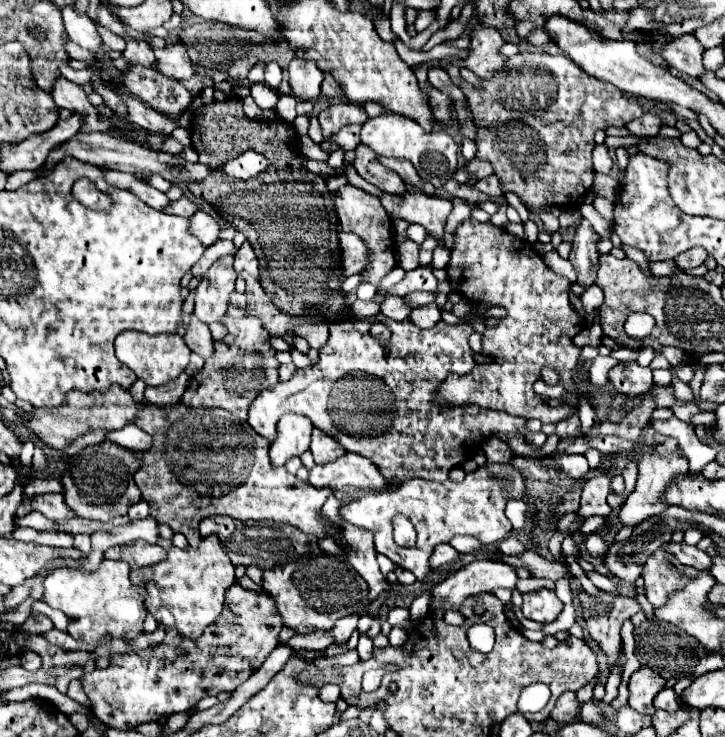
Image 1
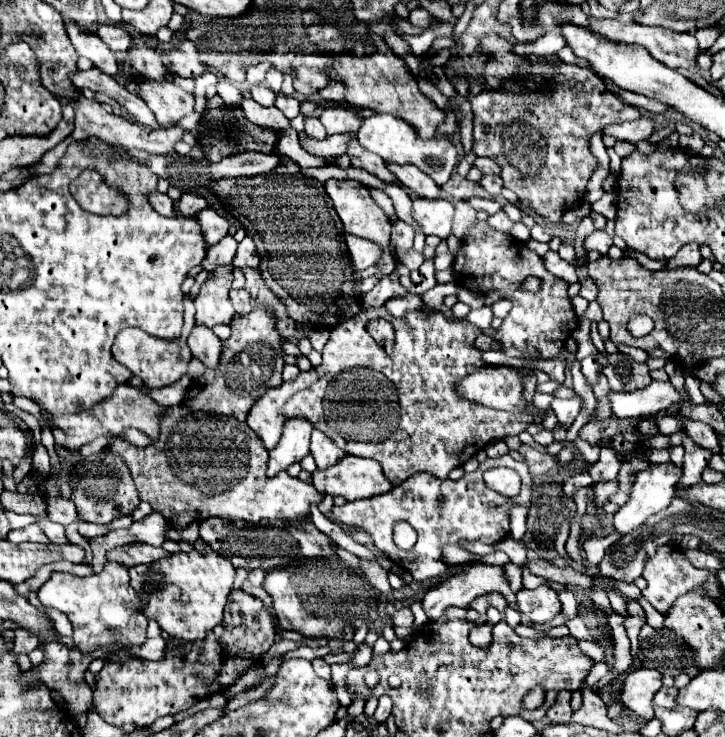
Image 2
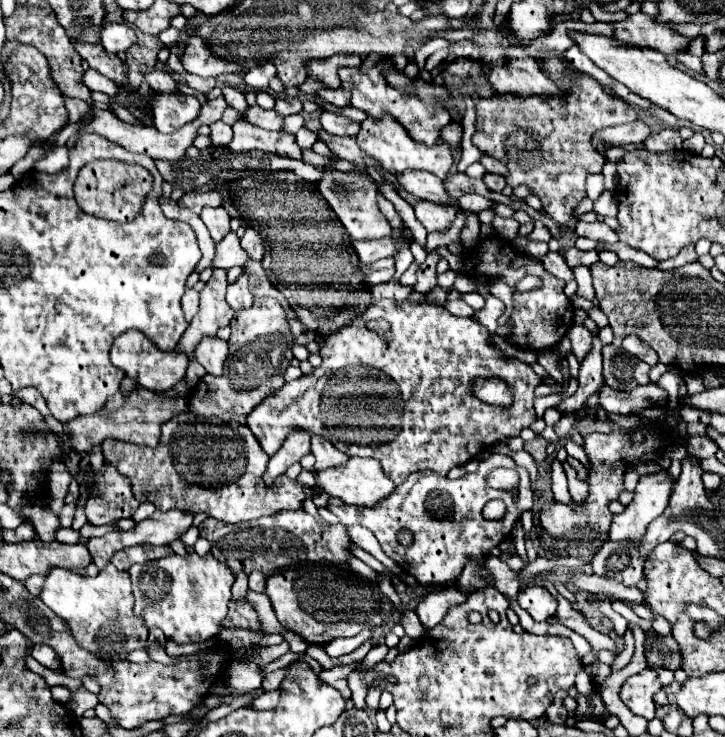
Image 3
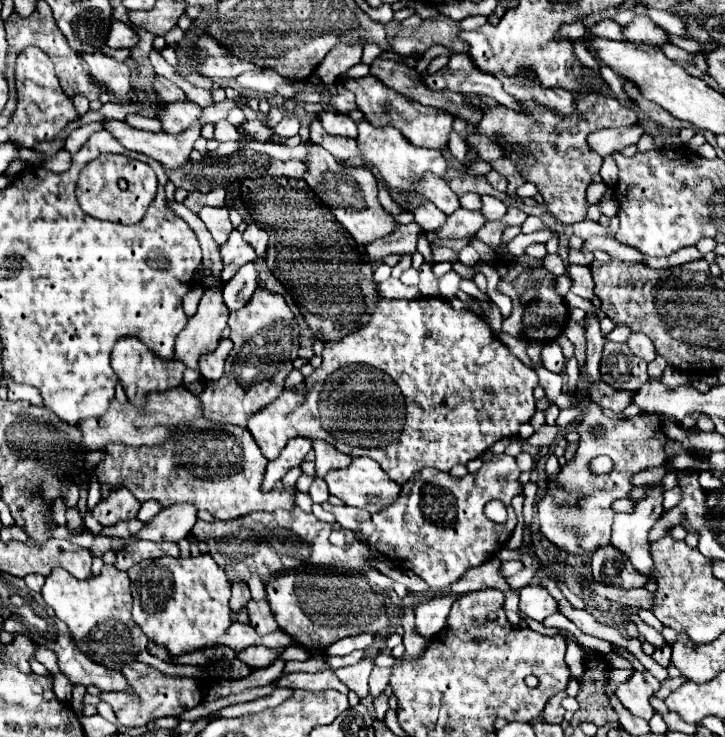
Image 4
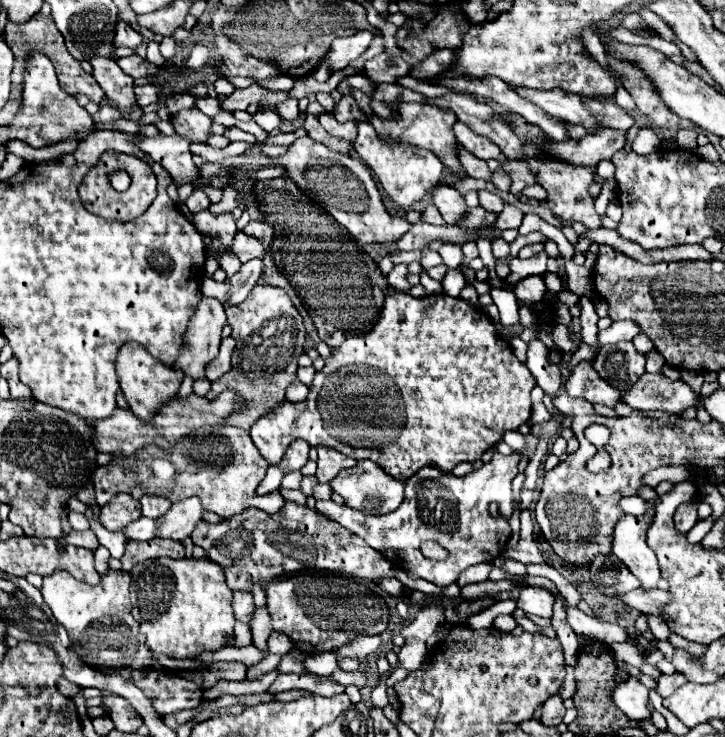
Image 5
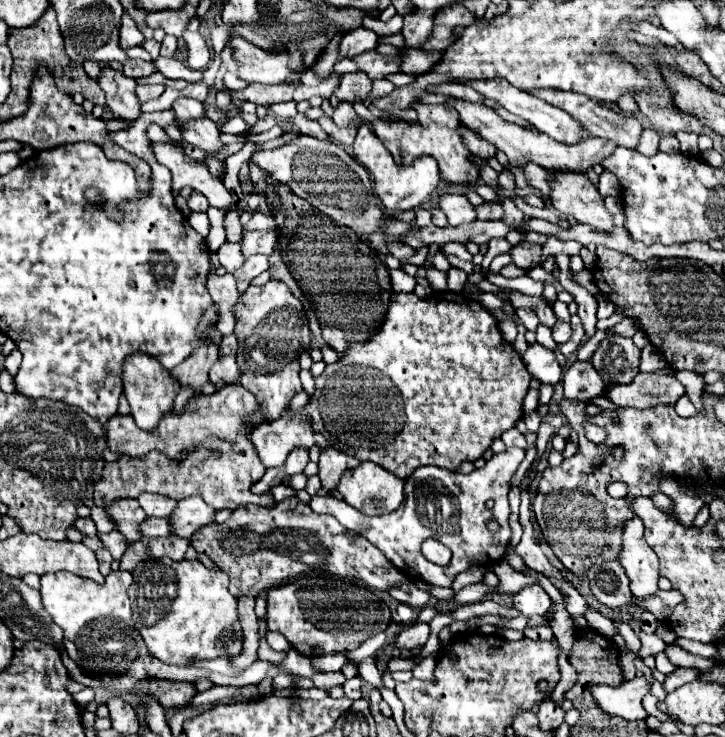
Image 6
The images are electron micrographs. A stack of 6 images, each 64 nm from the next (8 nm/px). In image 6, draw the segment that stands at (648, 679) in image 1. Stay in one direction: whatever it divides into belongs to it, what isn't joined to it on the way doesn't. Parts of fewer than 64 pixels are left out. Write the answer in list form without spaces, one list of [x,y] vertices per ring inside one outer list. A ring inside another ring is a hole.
[[[636,676],[630,682],[622,682],[620,686],[612,688],[606,684],[594,684],[592,696],[598,708],[608,718],[622,718],[622,720],[644,720],[648,714],[642,706],[642,696],[650,690],[650,684],[644,676]]]

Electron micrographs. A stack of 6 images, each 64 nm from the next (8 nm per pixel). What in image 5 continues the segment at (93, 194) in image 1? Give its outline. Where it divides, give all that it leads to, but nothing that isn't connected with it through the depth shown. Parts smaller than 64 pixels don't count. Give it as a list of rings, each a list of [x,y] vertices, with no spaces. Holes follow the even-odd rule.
[[[106,150],[102,155],[102,158],[98,161],[98,166],[92,170],[90,176],[84,178],[84,182],[80,184],[78,193],[82,204],[88,208],[88,212],[92,214],[98,214],[102,218],[116,218],[116,220],[132,220],[136,216],[140,216],[142,212],[145,212],[148,206],[153,202],[157,194],[157,180],[152,172],[152,168],[136,158],[136,156],[130,156],[130,154],[124,154],[124,152],[116,152],[116,150]],[[124,169],[130,176],[132,181],[129,189],[125,192],[117,192],[113,188],[110,188],[104,172],[106,170],[119,170]]]

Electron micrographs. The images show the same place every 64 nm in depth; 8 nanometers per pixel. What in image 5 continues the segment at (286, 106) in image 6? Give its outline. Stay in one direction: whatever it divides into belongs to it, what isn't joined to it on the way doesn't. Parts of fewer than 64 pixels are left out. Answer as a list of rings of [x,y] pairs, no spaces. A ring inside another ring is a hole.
[[[288,98],[288,100],[277,104],[274,110],[283,118],[294,125],[296,128],[302,126],[302,120],[299,119],[300,112],[298,109],[298,100],[295,98]],[[300,123],[300,124],[299,124]]]

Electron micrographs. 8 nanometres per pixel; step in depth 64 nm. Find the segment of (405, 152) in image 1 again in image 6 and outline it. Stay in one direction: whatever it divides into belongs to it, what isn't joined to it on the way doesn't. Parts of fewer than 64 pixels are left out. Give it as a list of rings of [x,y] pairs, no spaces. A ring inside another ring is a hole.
[[[366,124],[358,128],[358,136],[354,140],[354,158],[372,174],[374,190],[376,190],[376,196],[380,198],[380,206],[384,210],[404,212],[404,210],[418,208],[434,192],[440,182],[436,160],[430,160],[426,156],[426,158],[420,158],[412,166],[394,164],[392,154],[386,150],[382,140]]]

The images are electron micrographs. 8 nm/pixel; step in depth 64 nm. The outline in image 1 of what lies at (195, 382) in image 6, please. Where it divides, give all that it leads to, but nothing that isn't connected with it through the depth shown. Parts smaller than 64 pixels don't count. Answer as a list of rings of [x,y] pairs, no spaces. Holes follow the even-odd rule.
[[[232,258],[218,260],[204,274],[204,280],[196,288],[194,316],[204,324],[222,320],[228,316],[228,300],[234,292],[236,272],[232,268]]]

